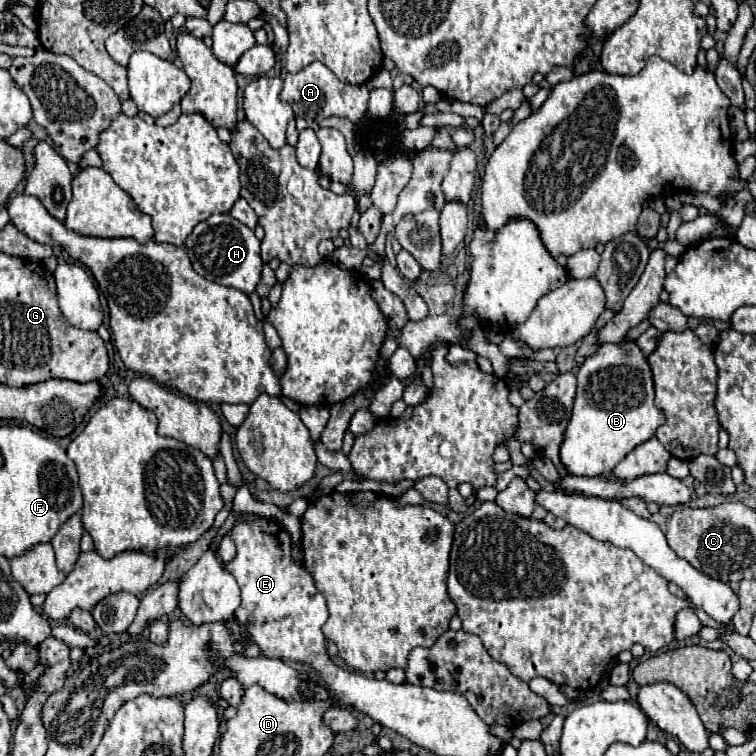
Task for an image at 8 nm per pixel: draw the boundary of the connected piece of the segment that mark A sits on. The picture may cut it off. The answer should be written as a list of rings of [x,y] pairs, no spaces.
[[[314,62],[308,68],[304,68],[302,72],[288,74],[284,78],[280,98],[284,102],[290,102],[294,114],[304,118],[306,122],[314,122],[314,120],[320,122],[322,118],[328,118],[328,116],[344,116],[344,118],[348,118],[356,124],[358,120],[364,118],[364,114],[368,110],[368,94],[370,94],[368,86],[364,86],[364,84],[362,86],[344,84],[322,62]]]

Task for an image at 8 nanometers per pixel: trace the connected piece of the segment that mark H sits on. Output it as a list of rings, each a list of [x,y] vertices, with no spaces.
[[[212,214],[210,218],[196,224],[192,234],[186,238],[188,258],[198,274],[204,278],[218,282],[222,286],[232,286],[250,294],[256,290],[262,272],[262,258],[260,258],[260,240],[254,232],[240,224],[230,214]]]

